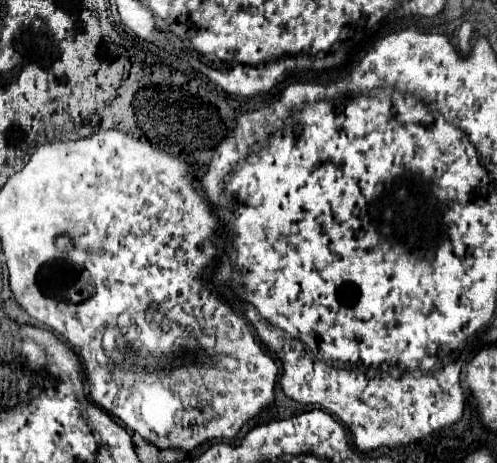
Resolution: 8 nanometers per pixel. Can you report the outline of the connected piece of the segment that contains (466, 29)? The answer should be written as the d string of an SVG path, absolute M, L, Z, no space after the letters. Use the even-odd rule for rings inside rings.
M464 22L460 26L460 32L458 32L458 48L462 54L470 52L470 38L472 38L472 24Z

